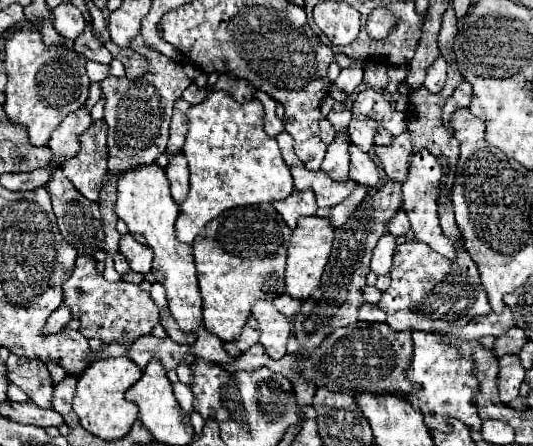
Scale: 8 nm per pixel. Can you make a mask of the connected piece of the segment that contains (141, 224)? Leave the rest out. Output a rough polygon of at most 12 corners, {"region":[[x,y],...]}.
{"region":[[157,163],[117,175],[115,213],[153,249],[181,331],[201,323],[193,247]]}

